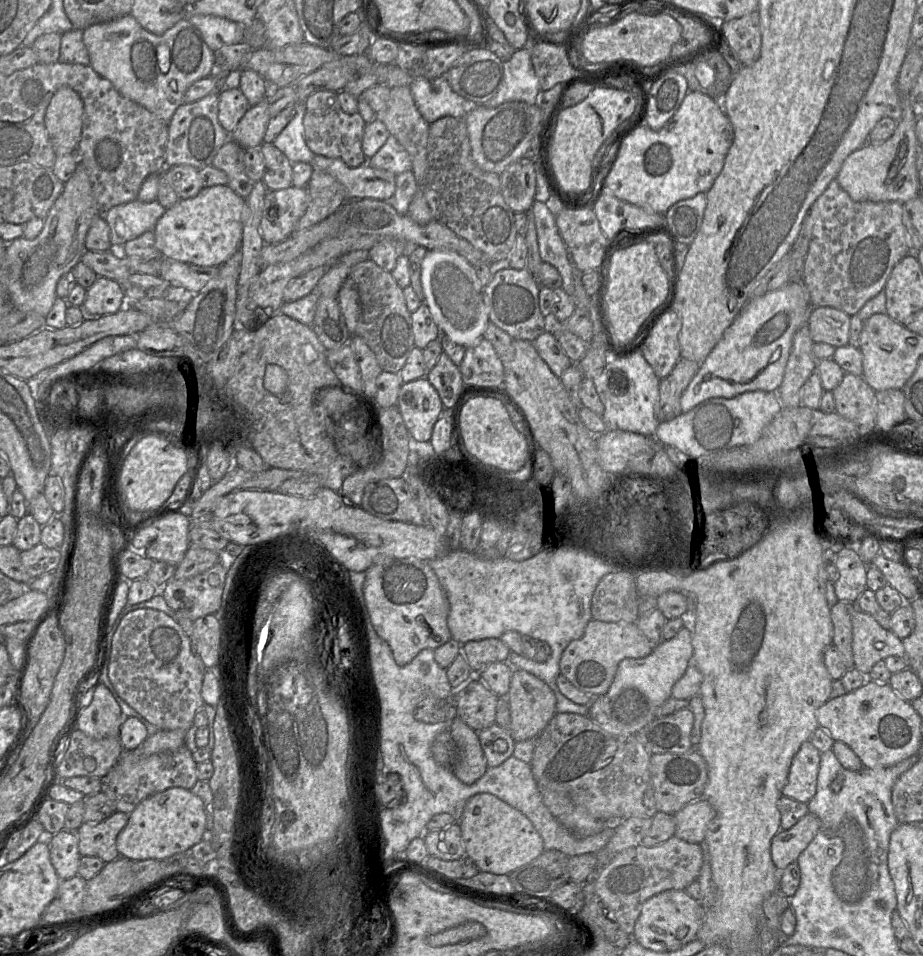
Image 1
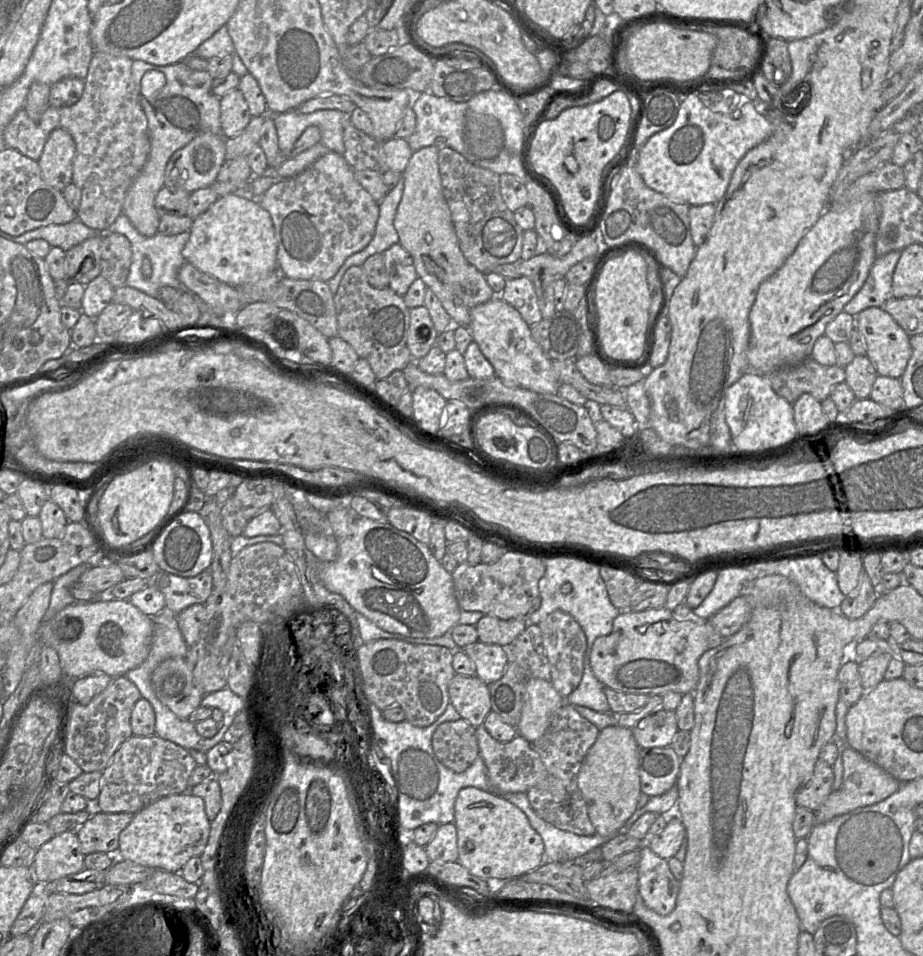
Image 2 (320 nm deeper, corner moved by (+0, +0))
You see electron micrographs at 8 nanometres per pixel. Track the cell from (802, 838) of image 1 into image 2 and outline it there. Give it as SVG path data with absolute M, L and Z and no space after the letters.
M850 747L845 748L842 759L842 785L839 790L833 791L815 812L816 824L828 822L857 808L881 802L895 793L901 785L900 781Z

